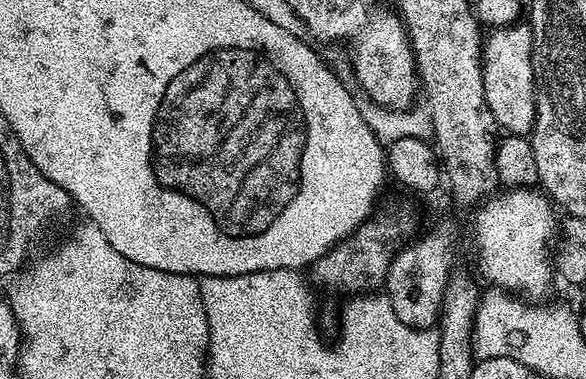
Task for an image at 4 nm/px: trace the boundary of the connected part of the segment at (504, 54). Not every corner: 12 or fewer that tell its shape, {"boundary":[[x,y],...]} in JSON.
{"boundary":[[531,25],[482,42],[482,84],[497,127],[531,135]]}

